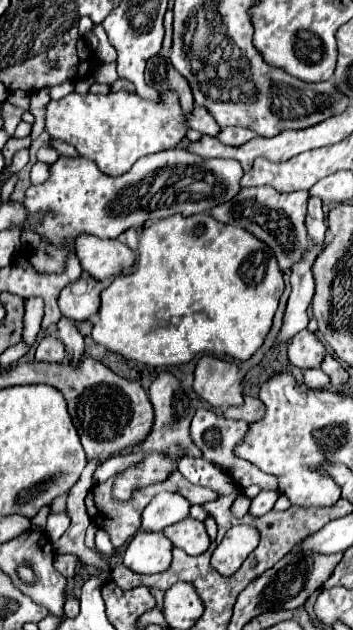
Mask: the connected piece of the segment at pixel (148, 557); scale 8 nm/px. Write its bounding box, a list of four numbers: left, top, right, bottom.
[123,532,173,574]

